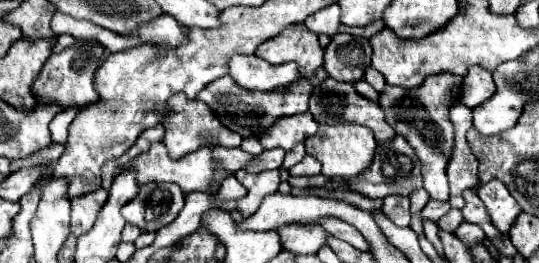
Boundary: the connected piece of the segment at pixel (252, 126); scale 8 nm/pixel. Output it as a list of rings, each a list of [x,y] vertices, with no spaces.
[[[320,67],[314,77],[310,79],[298,79],[294,81],[292,85],[288,85],[286,89],[274,89],[274,91],[268,91],[268,93],[248,93],[246,89],[240,89],[232,77],[224,75],[220,79],[216,79],[214,83],[210,83],[208,87],[204,87],[200,93],[198,93],[198,99],[206,101],[212,111],[216,113],[216,117],[220,117],[220,121],[240,133],[242,137],[248,137],[248,135],[254,135],[258,137],[260,135],[260,129],[266,129],[268,125],[272,125],[278,117],[282,115],[294,115],[294,113],[300,113],[304,109],[308,109],[308,99],[312,95],[312,91],[320,85],[320,81],[324,81],[328,77],[326,69]]]

